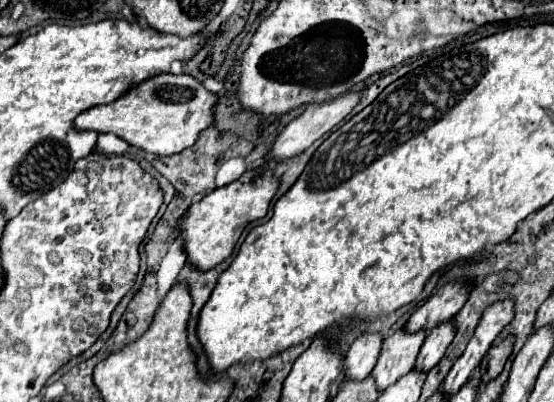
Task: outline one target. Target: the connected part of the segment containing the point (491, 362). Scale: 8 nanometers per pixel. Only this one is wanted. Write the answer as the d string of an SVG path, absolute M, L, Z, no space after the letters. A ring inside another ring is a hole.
M508 335L506 339L502 339L500 343L490 347L490 351L486 353L486 357L482 359L482 365L480 365L480 375L482 375L484 383L488 383L500 375L500 371L504 369L504 363L508 361L508 357L512 353L512 347L514 347L512 335Z

